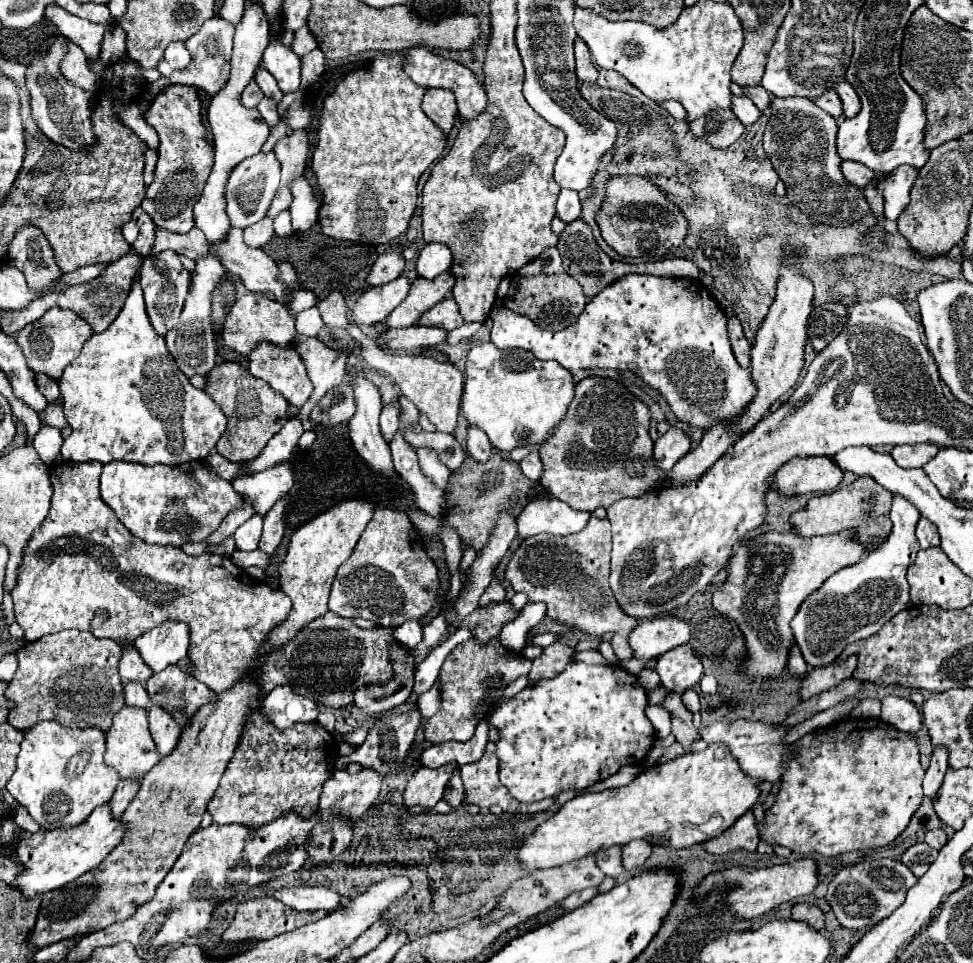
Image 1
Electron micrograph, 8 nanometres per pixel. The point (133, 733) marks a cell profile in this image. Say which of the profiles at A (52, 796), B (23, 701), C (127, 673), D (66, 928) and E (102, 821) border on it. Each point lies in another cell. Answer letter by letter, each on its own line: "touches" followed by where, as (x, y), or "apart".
A: touches (105, 761)
B: touches (113, 719)
C: apart
D: touches (151, 768)
E: apart

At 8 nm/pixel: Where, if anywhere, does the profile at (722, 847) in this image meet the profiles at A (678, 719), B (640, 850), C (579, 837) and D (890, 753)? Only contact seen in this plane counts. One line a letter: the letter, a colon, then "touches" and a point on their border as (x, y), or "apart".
A: apart
B: apart
C: touches (729, 827)
D: touches (756, 831)

